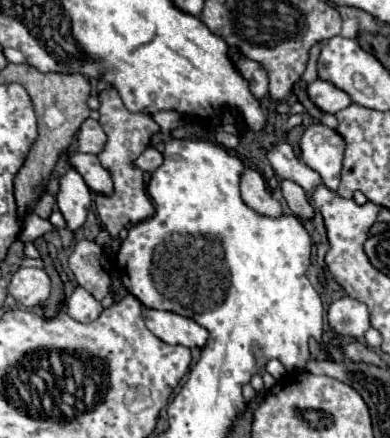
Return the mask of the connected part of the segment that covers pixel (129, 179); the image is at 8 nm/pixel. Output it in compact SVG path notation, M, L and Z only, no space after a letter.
M104 89L100 95L100 125L104 127L106 135L108 135L108 143L104 147L102 153L98 153L98 159L102 161L102 165L106 169L112 171L112 179L114 179L114 195L112 197L104 197L104 195L96 195L96 209L98 209L98 217L104 223L106 231L112 237L118 237L118 231L126 225L134 225L138 221L148 219L154 213L152 201L144 189L144 175L140 169L136 169L132 165L132 161L150 145L150 139L154 133L158 133L158 125L152 121L150 115L144 113L130 113L118 91L116 89Z

